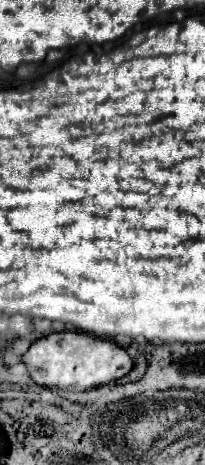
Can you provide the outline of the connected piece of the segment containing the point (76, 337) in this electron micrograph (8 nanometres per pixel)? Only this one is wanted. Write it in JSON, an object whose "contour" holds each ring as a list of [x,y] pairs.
{"contour":[[[58,332],[36,340],[30,350],[22,356],[28,372],[36,384],[50,388],[64,388],[80,384],[84,388],[98,388],[112,380],[126,376],[134,368],[134,358],[128,356],[114,340],[98,338],[86,332]]]}

